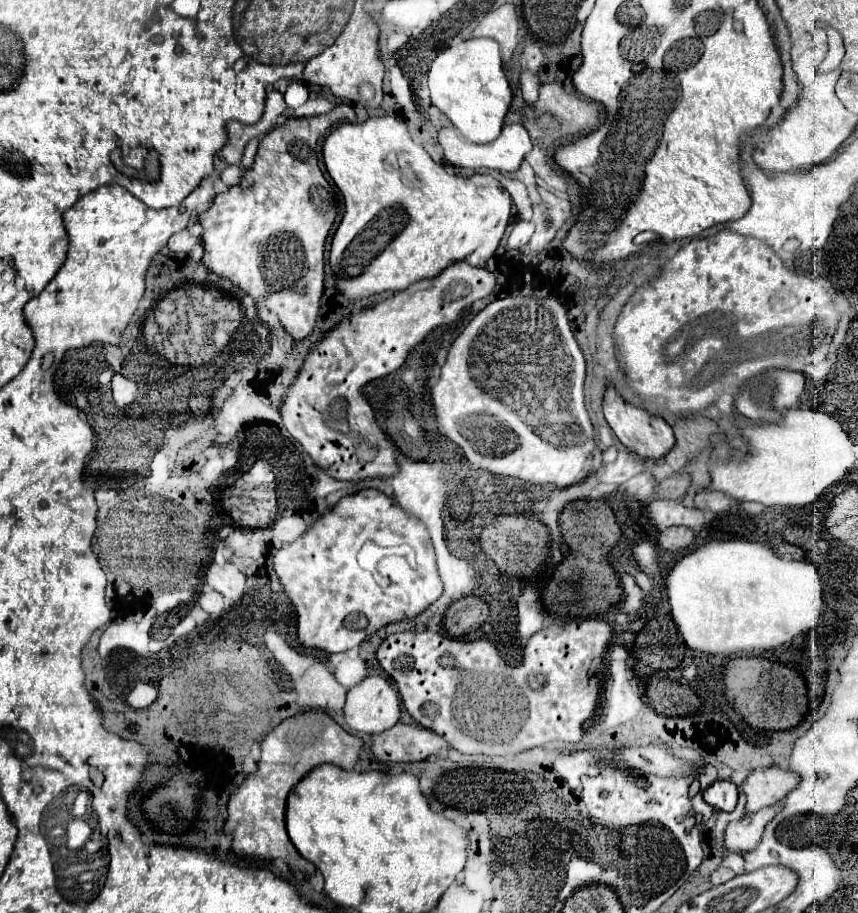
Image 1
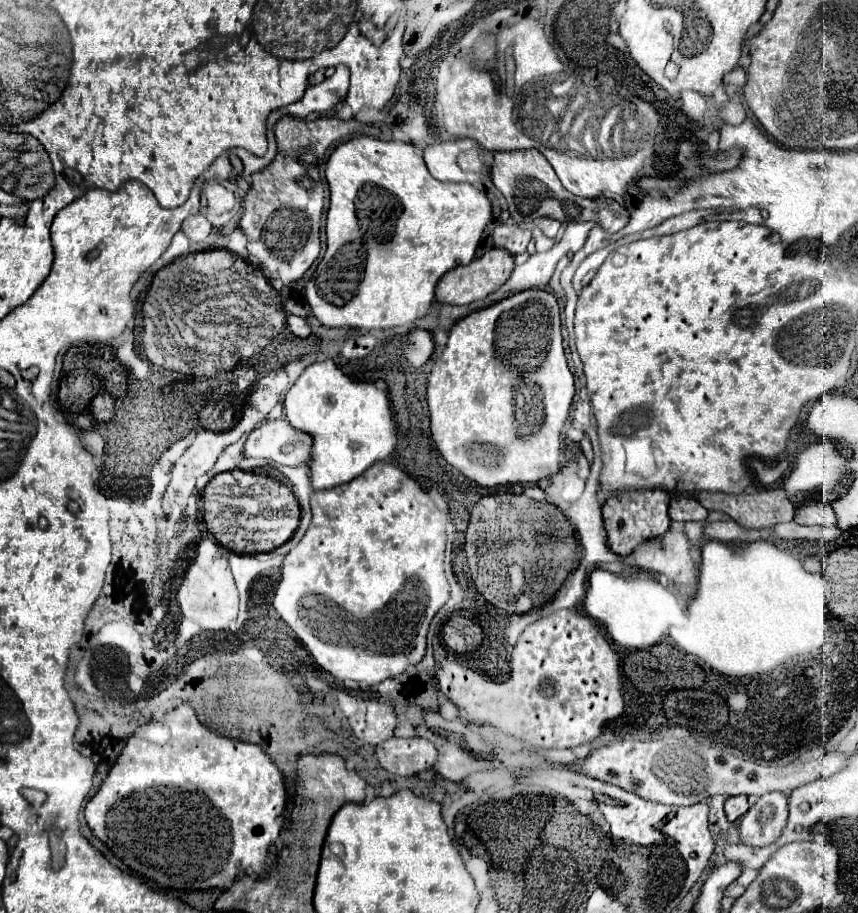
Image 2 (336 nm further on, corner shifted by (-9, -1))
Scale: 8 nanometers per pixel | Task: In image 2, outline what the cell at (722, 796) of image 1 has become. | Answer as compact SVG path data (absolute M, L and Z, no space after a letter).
M738 794L738 796L732 796L726 800L724 812L726 812L726 818L730 822L736 822L746 810L748 810L748 798L744 794Z

